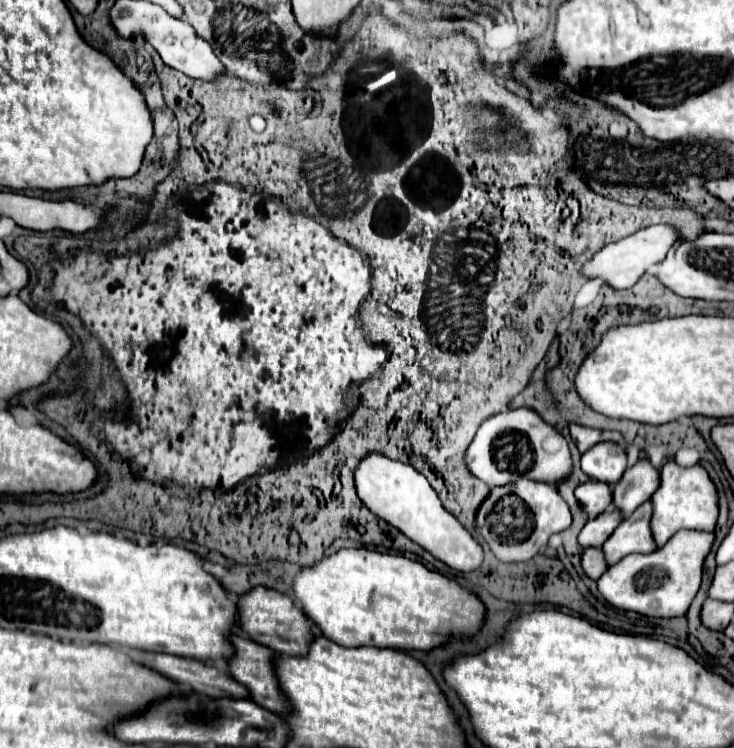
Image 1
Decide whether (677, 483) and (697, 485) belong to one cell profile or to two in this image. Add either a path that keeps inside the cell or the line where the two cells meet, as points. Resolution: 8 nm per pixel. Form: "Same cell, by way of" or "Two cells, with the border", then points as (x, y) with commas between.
Same cell, by way of (689, 477)

